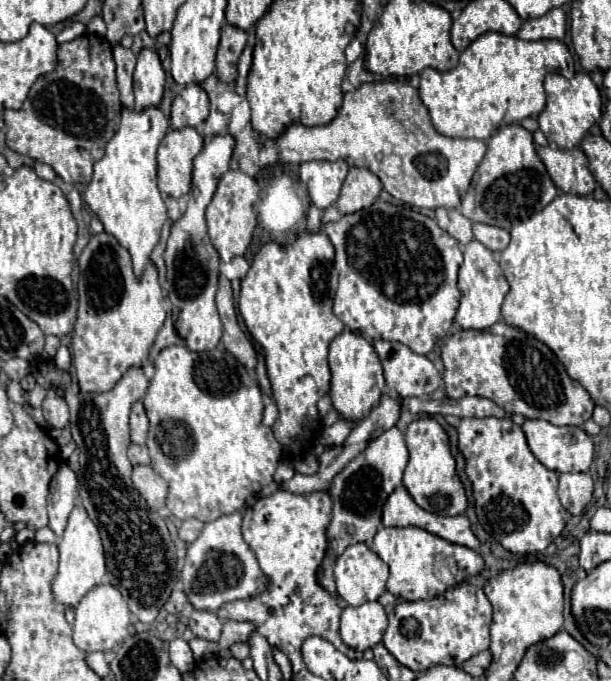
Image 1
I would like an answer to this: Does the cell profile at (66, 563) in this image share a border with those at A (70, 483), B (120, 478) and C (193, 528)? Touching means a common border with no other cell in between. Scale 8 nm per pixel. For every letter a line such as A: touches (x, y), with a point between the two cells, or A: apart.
A: touches (67, 521)
B: touches (94, 523)
C: apart

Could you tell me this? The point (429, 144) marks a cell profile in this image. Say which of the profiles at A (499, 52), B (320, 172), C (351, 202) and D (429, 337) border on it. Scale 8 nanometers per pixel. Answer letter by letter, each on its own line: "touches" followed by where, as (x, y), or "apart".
A: touches (437, 130)
B: touches (326, 160)
C: touches (371, 172)
D: touches (410, 206)

